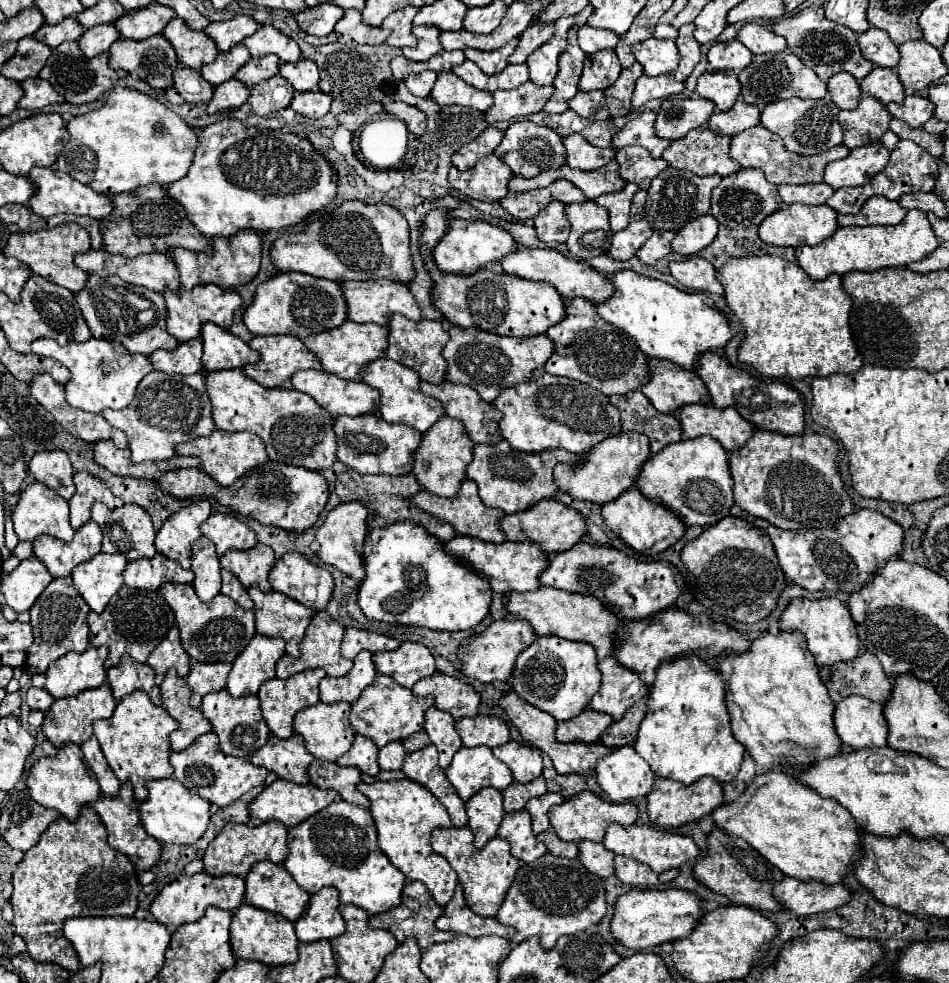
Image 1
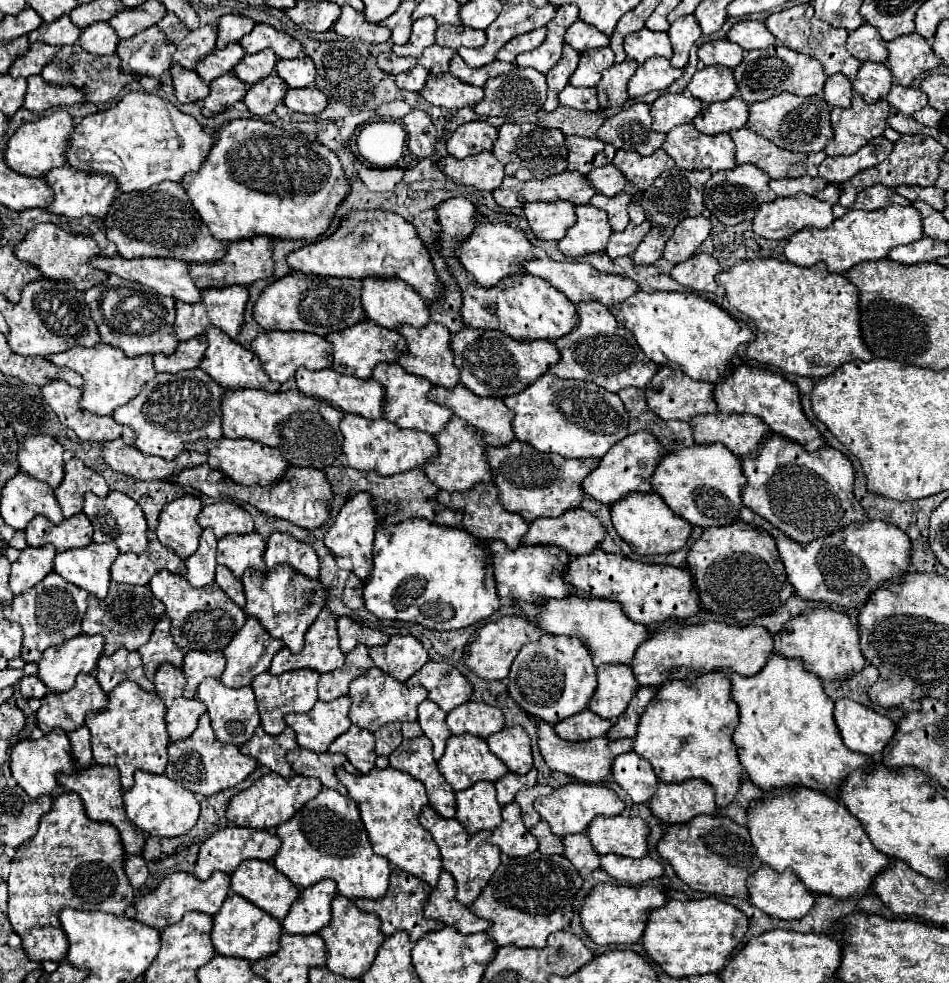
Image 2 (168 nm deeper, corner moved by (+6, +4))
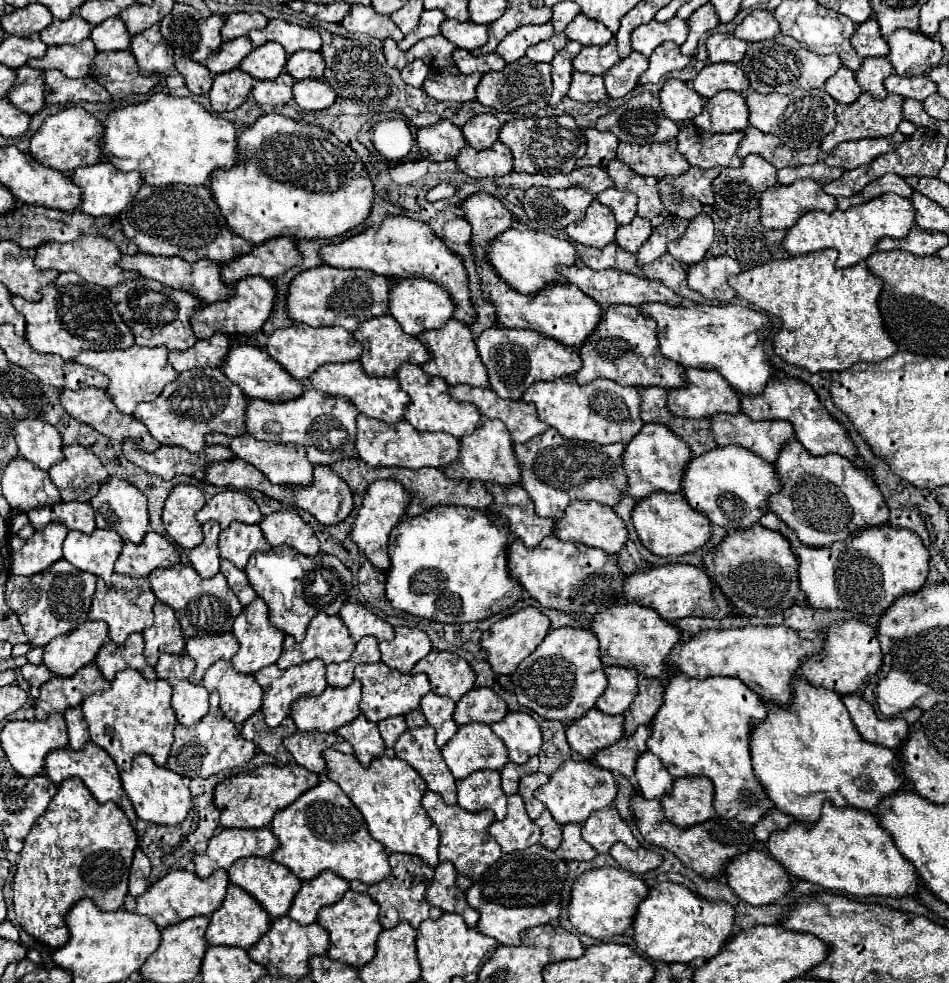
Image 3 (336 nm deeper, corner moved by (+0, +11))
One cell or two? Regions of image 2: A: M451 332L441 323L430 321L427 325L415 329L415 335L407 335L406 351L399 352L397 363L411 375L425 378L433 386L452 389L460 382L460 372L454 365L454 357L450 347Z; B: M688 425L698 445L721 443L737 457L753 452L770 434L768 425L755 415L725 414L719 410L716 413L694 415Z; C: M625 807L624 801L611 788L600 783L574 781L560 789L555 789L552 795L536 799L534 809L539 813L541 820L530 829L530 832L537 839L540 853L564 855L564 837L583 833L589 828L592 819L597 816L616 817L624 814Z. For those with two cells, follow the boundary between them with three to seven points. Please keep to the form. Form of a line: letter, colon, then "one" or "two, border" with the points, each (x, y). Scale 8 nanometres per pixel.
A: one
B: one
C: two, border (541, 820), (544, 820), (550, 829), (562, 838)

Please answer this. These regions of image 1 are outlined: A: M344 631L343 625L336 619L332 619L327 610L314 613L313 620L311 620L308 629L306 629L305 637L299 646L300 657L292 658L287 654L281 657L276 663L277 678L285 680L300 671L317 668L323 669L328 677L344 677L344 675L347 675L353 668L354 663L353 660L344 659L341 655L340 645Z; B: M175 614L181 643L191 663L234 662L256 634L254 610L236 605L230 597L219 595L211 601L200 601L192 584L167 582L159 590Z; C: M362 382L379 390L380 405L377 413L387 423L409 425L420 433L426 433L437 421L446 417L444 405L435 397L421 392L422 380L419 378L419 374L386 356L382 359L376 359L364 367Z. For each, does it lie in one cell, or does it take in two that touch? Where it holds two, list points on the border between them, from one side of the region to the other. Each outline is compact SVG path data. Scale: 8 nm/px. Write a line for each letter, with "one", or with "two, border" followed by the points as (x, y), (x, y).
A: one
B: one
C: one

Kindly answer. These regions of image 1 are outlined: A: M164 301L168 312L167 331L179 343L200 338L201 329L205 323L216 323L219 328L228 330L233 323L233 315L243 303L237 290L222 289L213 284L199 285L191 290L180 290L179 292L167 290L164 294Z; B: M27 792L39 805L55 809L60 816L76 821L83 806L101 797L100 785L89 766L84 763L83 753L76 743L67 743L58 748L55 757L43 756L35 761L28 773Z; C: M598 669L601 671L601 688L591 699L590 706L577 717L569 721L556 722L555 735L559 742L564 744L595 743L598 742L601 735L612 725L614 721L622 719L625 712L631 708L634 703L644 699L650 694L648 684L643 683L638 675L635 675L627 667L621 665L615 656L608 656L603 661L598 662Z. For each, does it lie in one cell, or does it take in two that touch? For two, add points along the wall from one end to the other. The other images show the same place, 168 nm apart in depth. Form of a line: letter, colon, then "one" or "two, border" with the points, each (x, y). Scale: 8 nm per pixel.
A: one
B: one
C: two, border (588, 707), (599, 712), (605, 712), (614, 720)

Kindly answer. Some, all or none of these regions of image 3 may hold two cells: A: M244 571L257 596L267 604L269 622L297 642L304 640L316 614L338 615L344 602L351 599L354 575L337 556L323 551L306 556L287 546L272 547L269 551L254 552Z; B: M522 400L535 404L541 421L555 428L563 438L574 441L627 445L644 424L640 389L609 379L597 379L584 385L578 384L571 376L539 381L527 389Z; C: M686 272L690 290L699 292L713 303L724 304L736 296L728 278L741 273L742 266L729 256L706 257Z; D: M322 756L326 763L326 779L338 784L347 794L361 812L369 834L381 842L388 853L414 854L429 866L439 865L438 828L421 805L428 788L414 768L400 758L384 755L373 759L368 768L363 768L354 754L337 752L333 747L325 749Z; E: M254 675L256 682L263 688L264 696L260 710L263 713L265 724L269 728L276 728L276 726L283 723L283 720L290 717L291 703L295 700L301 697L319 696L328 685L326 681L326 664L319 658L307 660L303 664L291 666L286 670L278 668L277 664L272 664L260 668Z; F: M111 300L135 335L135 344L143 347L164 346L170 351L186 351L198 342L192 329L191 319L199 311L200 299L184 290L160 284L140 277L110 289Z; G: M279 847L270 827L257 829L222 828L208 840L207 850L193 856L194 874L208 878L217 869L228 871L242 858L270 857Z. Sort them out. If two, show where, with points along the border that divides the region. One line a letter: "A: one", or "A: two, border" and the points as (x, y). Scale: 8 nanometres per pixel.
A: one
B: one
C: one
D: one
E: one
F: one
G: one

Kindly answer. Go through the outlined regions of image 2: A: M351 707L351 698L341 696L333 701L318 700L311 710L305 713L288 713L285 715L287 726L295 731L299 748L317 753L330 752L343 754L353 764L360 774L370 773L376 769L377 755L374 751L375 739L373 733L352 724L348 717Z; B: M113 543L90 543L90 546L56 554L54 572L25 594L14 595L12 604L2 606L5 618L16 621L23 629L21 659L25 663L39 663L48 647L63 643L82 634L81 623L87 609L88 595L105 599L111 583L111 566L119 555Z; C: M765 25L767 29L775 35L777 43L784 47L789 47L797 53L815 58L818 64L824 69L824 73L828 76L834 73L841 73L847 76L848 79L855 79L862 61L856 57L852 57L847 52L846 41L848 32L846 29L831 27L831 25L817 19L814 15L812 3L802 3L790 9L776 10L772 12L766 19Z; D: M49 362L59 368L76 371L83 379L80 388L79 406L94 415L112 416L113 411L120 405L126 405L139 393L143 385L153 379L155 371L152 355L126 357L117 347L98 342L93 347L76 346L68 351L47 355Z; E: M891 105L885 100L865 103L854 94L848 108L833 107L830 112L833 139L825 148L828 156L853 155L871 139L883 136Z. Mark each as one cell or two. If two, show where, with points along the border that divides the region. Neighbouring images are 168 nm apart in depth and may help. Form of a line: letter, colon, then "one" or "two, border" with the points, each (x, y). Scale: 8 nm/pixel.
A: two, border (351, 723), (346, 731), (327, 748), (328, 751)
B: two, border (54, 572), (57, 572), (72, 584), (90, 593)
C: one
D: one
E: one

